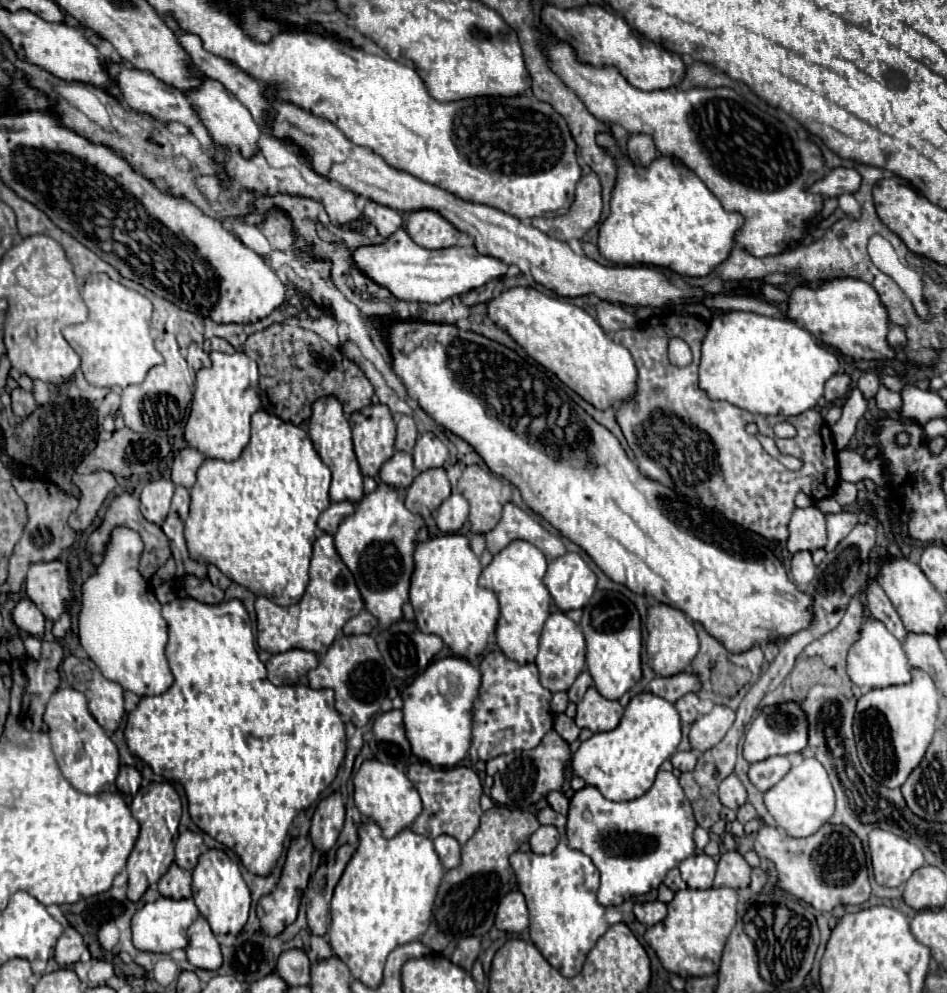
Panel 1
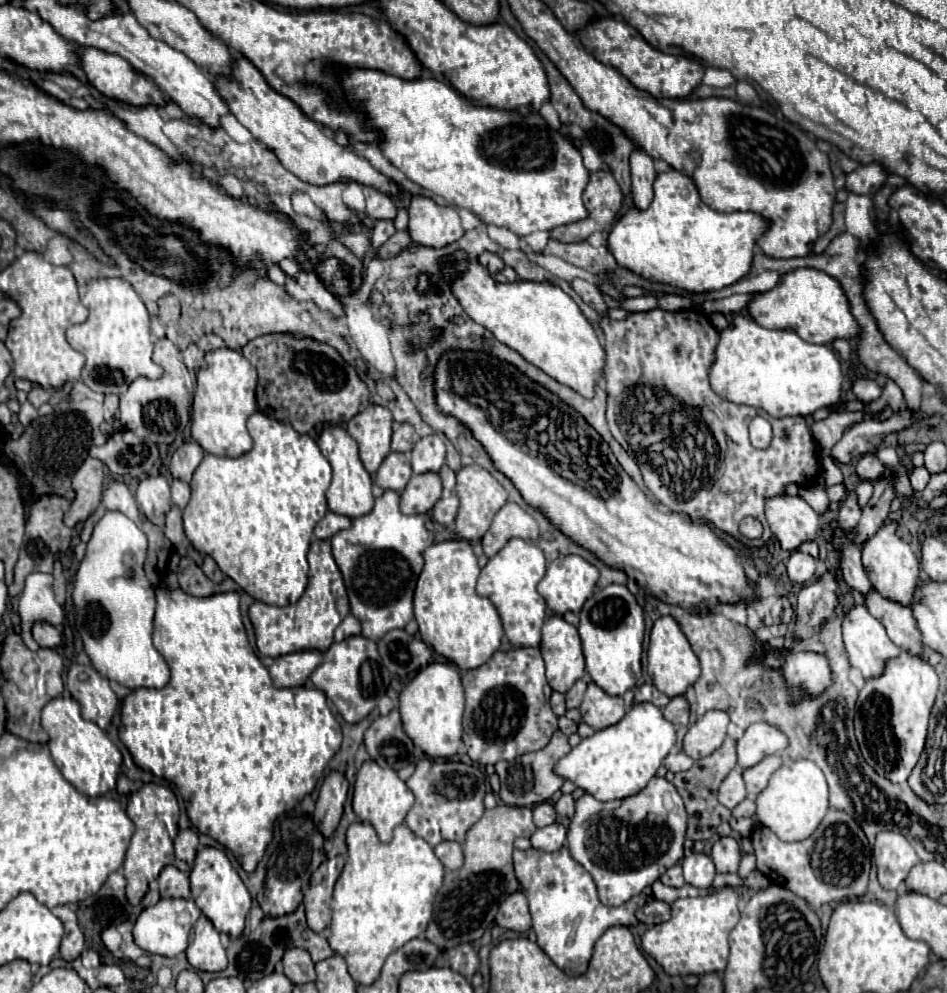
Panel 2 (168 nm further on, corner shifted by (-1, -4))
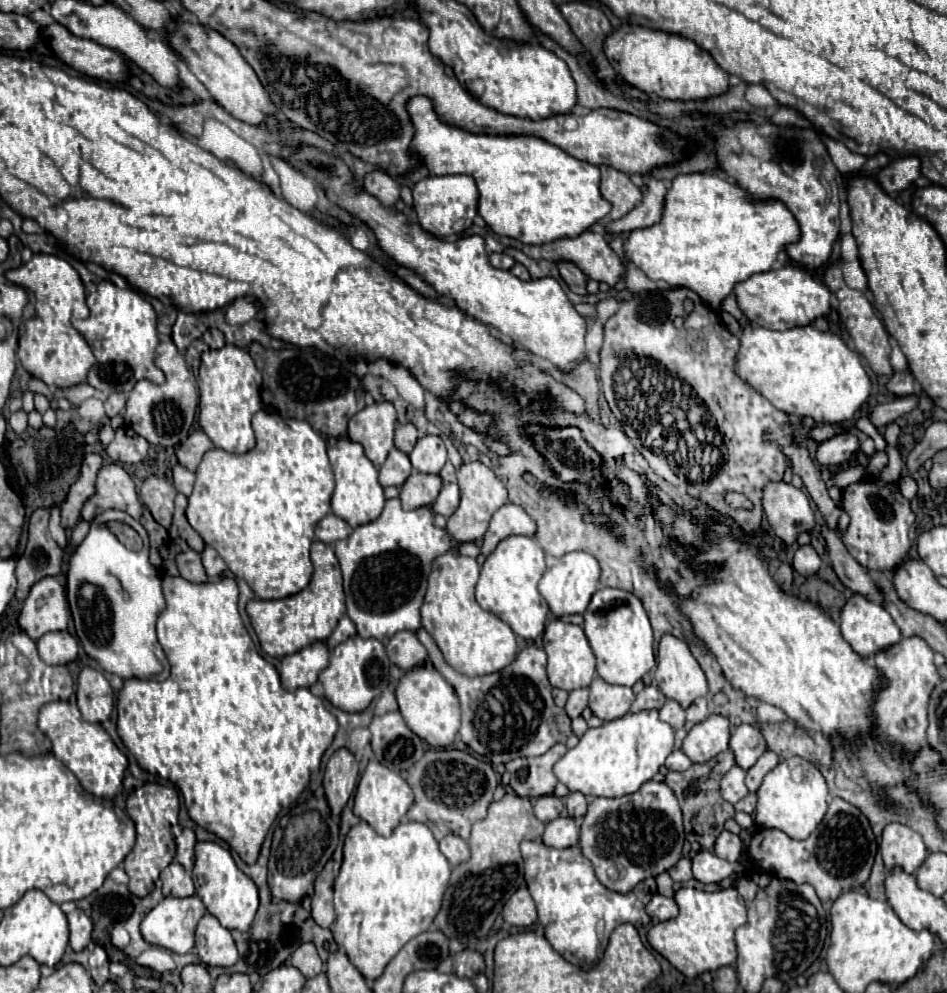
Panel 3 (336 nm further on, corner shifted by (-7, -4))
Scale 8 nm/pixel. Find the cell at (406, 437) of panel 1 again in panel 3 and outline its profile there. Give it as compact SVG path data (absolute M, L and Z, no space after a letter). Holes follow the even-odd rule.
M404 423L396 427L396 437L394 437L394 445L402 451L402 453L410 453L414 449L414 443L418 441L418 429L412 423Z

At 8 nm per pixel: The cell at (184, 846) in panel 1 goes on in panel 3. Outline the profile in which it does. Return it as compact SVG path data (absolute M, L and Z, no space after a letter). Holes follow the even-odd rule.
M184 828L180 837L176 837L176 855L175 860L188 871L192 872L192 865L194 865L194 847L196 847L196 835L194 831L189 828Z

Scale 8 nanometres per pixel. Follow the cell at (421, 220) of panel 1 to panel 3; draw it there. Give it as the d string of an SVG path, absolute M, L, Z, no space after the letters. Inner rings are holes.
M444 175L444 177L424 177L412 189L414 193L414 211L418 223L424 231L440 239L452 239L462 235L476 217L478 189L472 177L468 175Z

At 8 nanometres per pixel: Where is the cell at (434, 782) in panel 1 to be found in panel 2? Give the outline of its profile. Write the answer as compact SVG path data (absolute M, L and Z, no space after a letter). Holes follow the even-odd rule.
M420 759L414 773L406 779L406 785L416 797L416 803L406 815L406 825L432 847L442 841L464 843L466 831L484 813L486 775L478 765L466 765L448 759Z

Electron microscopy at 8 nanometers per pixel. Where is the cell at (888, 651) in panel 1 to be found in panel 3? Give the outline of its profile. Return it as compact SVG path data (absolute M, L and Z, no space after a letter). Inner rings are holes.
M852 595L842 607L840 617L842 637L864 659L902 641L890 613L882 605L876 605L862 595Z

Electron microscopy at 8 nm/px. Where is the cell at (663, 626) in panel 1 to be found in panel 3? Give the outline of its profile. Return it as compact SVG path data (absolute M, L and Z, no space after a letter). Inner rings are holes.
M662 635L660 645L658 645L658 667L656 667L656 685L658 689L668 697L678 701L684 709L696 699L696 697L704 697L708 693L708 685L706 685L706 675L702 671L702 667L698 665L698 661L694 659L694 655L690 653L690 647L686 645L686 641L674 637L674 635Z

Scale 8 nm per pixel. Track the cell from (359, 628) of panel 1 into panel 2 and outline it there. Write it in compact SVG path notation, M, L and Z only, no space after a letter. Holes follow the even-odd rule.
M346 615L340 623L340 629L344 631L344 635L360 635L360 621L354 615Z

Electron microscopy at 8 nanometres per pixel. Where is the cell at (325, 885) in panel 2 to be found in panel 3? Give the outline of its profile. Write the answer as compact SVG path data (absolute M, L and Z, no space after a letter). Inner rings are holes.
M333 860L328 861L320 877L316 879L312 895L311 917L320 927L330 927L334 923L334 905L332 905L332 883L337 874L333 870Z

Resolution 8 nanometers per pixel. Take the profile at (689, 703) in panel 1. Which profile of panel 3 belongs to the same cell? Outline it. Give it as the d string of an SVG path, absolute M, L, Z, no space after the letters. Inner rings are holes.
M668 699L666 705L660 709L660 719L666 721L668 725L672 725L674 729L680 729L686 723L686 711L680 707L680 703Z

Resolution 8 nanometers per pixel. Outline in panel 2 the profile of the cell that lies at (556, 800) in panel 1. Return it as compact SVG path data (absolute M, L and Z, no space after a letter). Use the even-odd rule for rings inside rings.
M562 795L562 797L556 801L556 813L558 813L560 817L572 819L572 815L574 815L574 799L572 799L572 795Z

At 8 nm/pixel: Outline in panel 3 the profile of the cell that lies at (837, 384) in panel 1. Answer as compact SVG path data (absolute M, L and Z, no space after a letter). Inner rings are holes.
M894 373L892 379L886 383L886 389L898 397L906 397L914 393L914 379L906 373Z

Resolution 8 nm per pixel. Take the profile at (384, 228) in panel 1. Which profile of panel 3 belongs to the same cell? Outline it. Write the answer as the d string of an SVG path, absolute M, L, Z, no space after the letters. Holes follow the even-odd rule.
M384 171L366 173L364 175L364 189L368 195L376 197L384 207L392 207L400 199L400 187Z

